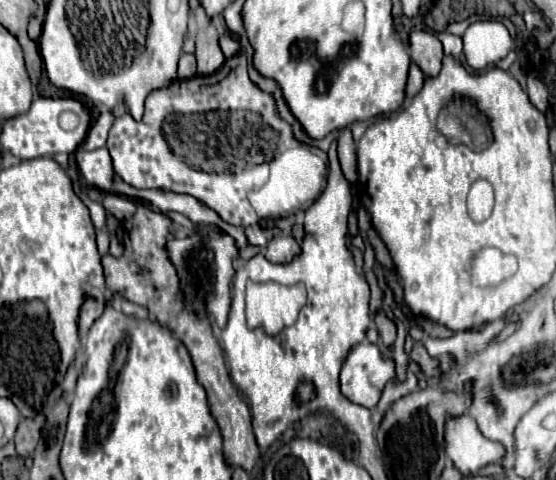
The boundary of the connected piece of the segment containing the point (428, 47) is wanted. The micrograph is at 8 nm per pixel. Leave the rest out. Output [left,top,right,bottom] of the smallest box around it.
[409,30,443,78]

